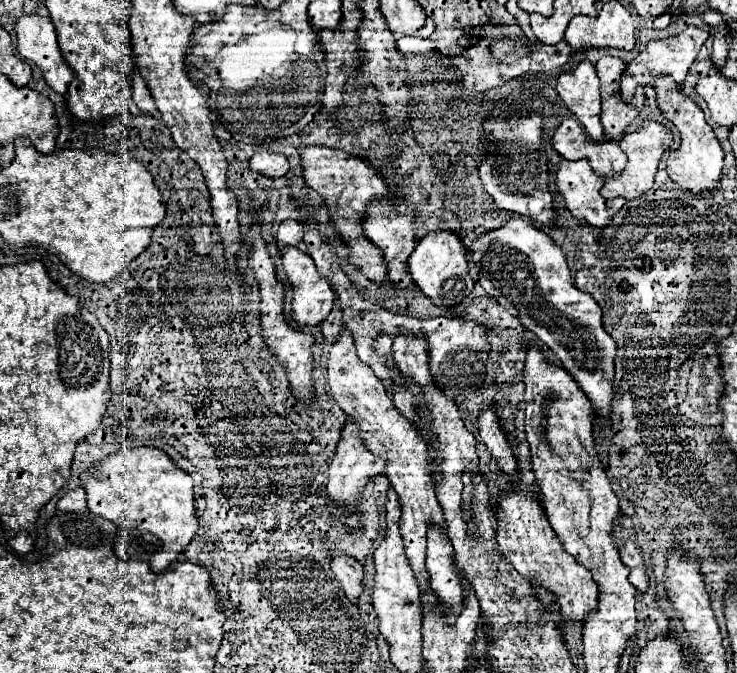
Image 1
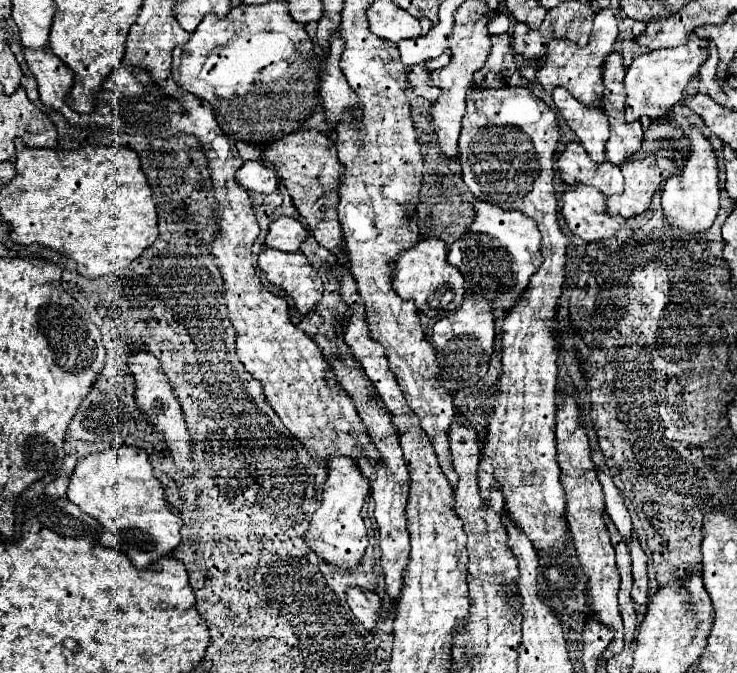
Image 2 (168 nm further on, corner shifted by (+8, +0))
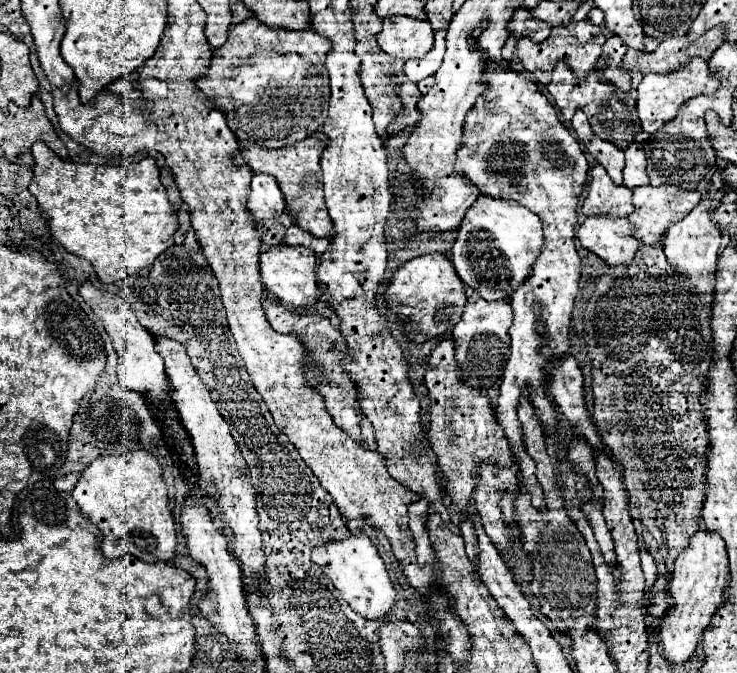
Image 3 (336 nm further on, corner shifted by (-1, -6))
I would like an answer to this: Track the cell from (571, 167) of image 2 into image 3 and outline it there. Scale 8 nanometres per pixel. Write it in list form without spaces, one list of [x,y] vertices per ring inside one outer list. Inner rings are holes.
[[[603,166],[591,168],[591,178],[585,192],[583,214],[585,216],[611,216],[611,218],[625,218],[633,212],[631,204],[631,190],[625,186],[613,186],[609,174]]]

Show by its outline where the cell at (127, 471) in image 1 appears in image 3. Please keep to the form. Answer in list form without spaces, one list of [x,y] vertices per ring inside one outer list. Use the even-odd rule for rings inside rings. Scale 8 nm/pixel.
[[[145,450],[125,452],[121,456],[101,456],[91,462],[77,480],[73,500],[81,512],[103,532],[107,542],[103,552],[111,558],[131,554],[145,562],[167,562],[175,556],[177,528],[175,518],[167,506],[167,486],[161,478],[157,458]]]

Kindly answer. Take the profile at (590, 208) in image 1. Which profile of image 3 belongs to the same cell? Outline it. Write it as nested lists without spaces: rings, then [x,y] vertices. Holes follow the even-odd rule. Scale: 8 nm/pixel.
[[[585,218],[577,228],[577,238],[607,266],[631,264],[641,244],[631,236],[631,224],[621,218]]]

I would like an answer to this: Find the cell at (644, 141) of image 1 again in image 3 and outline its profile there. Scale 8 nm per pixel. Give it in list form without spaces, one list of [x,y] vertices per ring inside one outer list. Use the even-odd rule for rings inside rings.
[[[641,186],[637,190],[633,190],[633,206],[635,206],[635,212],[627,218],[635,230],[637,230],[637,238],[643,242],[643,244],[657,244],[669,230],[671,222],[675,220],[681,220],[685,218],[699,202],[701,202],[703,194],[701,192],[685,192],[681,188],[675,188],[675,186]]]

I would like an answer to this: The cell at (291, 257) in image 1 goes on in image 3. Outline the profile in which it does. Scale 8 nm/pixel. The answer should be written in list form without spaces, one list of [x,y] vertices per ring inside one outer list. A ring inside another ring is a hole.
[[[279,244],[259,256],[259,272],[261,272],[261,282],[269,290],[269,294],[277,300],[281,300],[287,306],[299,308],[299,306],[309,306],[317,302],[317,280],[315,280],[315,266],[317,258],[309,248],[301,246],[287,246]]]

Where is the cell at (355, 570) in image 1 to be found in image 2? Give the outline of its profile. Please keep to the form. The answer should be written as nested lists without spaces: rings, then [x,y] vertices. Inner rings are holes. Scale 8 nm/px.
[[[350,586],[346,590],[348,596],[348,606],[352,608],[354,616],[368,628],[372,630],[376,620],[378,620],[378,608],[380,608],[380,598],[376,592],[362,590],[358,586]]]

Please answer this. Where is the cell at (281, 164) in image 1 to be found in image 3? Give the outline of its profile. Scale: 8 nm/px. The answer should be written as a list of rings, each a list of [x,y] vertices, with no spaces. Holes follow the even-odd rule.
[[[253,174],[251,194],[249,194],[249,200],[247,200],[247,210],[257,222],[273,218],[273,216],[277,216],[285,210],[283,194],[281,194],[273,176]]]

